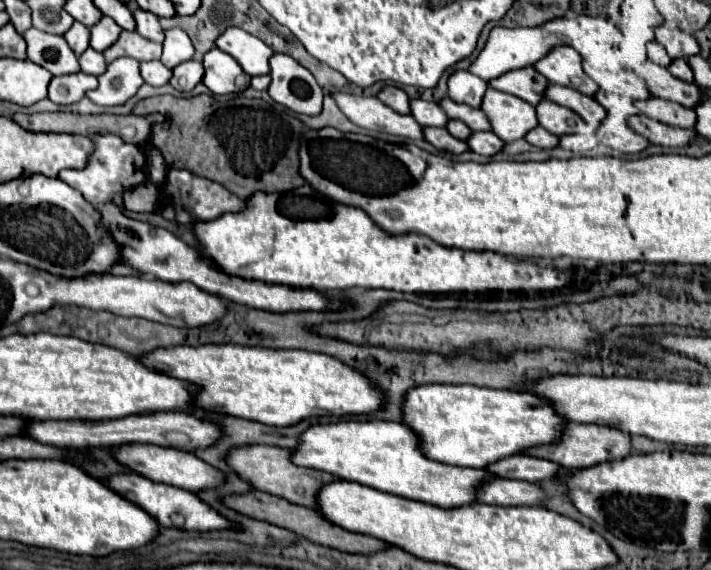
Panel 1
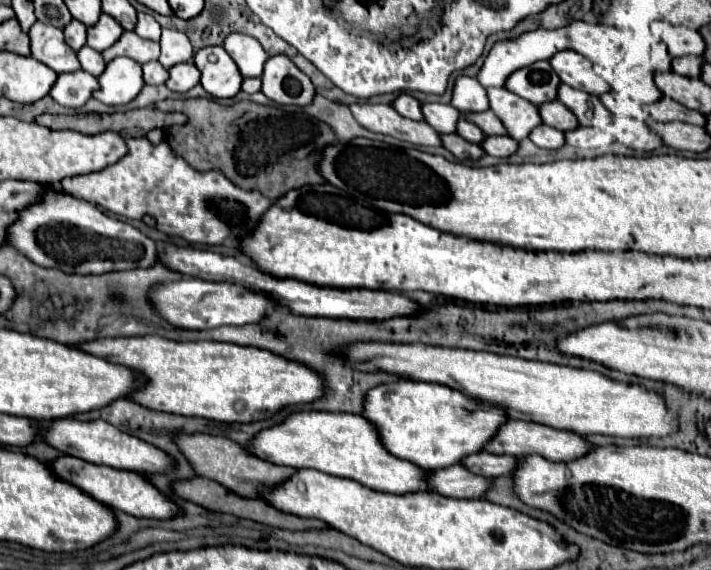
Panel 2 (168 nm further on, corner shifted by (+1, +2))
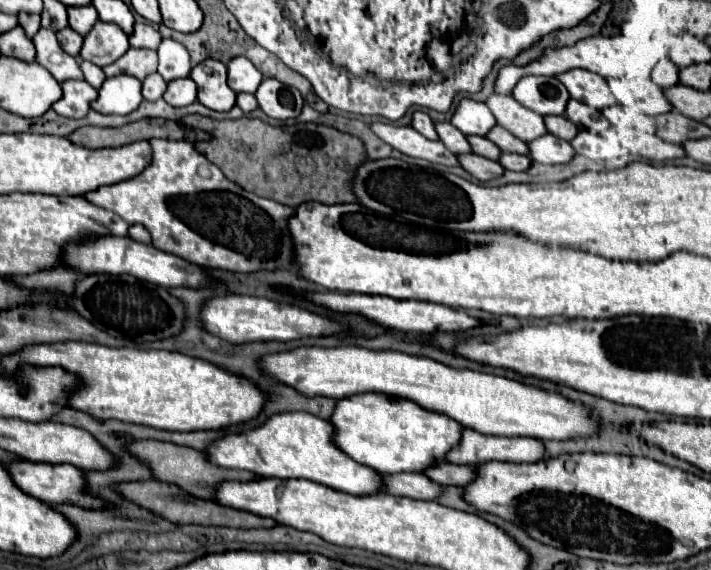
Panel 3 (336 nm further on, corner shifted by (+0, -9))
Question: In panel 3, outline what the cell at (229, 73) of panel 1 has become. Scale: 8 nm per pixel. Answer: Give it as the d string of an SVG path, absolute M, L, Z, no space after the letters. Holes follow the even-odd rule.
M219 60L197 64L189 78L197 84L197 102L217 112L227 112L235 106L235 92L227 86L227 68Z

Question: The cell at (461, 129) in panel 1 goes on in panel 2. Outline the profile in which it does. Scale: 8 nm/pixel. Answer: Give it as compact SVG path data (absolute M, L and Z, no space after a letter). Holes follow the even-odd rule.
M460 119L458 121L458 127L456 127L456 133L460 135L460 137L464 137L466 141L470 141L470 143L482 143L482 139L484 139L484 133L474 125L474 123L470 123L470 121L466 121L466 119Z

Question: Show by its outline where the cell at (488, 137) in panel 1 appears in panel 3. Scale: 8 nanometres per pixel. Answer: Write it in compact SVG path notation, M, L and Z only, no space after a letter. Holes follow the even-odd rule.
M503 154L501 158L499 158L499 162L501 162L501 166L505 168L505 170L517 170L517 172L523 172L523 170L527 170L529 166L531 166L531 158L529 156L521 156L521 154Z

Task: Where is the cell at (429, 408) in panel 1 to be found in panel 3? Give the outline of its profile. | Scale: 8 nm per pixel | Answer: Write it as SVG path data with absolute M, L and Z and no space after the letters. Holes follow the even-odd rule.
M355 394L341 398L331 414L333 442L355 462L375 472L423 472L427 466L445 460L445 454L461 438L463 426L445 414L429 412L411 400L387 394Z

